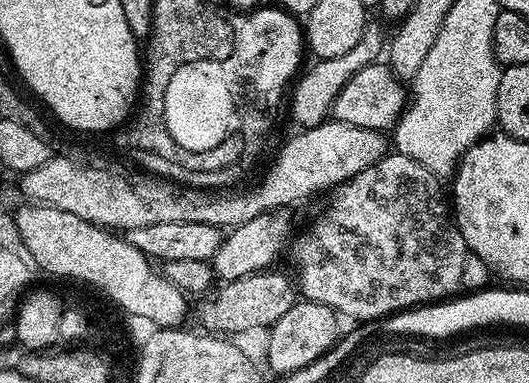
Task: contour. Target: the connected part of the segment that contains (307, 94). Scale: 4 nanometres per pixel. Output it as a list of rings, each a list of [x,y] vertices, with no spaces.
[[[370,21],[367,22],[360,41],[356,41],[356,45],[352,45],[352,49],[348,49],[348,53],[340,53],[340,57],[318,59],[314,61],[310,68],[307,66],[297,76],[296,82],[293,84],[293,87],[295,86],[294,96],[291,99],[289,96],[288,99],[288,107],[290,103],[290,111],[294,114],[295,121],[299,123],[297,126],[305,129],[314,127],[318,123],[327,122],[328,116],[334,110],[334,102],[340,93],[340,89],[344,89],[344,85],[348,85],[350,78],[358,73],[360,69],[379,62],[383,58],[384,48],[387,46],[387,43],[387,32],[382,32],[374,24],[374,21]]]

